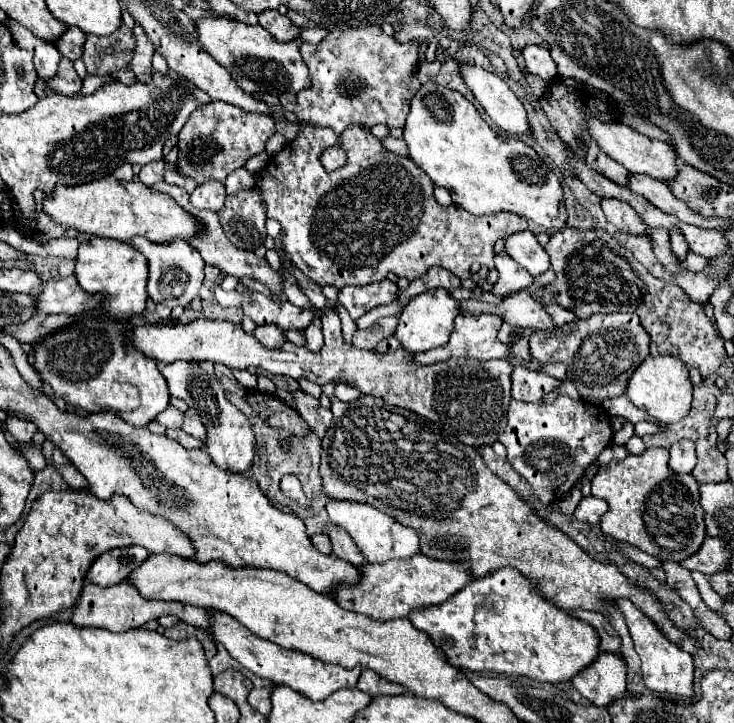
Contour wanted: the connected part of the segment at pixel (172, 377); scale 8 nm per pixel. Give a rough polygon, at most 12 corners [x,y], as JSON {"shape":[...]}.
{"shape":[[197,361],[161,367],[171,397],[199,411],[225,471],[253,465],[249,419]]}

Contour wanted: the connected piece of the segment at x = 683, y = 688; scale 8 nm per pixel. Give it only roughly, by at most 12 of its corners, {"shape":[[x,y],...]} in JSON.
{"shape":[[629,599],[627,621],[647,689],[693,697],[693,657]]}

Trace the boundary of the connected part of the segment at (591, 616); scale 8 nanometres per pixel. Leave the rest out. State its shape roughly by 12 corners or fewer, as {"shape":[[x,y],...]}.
{"shape":[[571,611],[591,623],[601,639],[599,651],[621,655],[621,637],[597,611]]}

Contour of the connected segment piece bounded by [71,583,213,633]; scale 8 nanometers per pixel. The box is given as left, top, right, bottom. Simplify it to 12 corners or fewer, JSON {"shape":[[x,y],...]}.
{"shape":[[87,583],[75,627],[129,631],[163,613],[209,629],[213,611],[143,599],[129,583]]}

